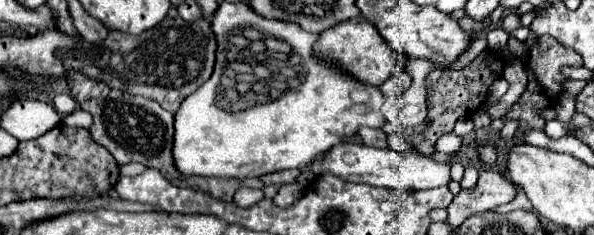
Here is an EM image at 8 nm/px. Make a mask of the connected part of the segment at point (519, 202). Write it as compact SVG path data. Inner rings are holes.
M515 185L515 188L517 190L517 196L514 198L513 201L511 201L506 205L497 206L493 208L491 211L497 212L497 213L507 213L516 209L533 211L534 207L532 206L532 203L525 195L523 189L517 185Z

